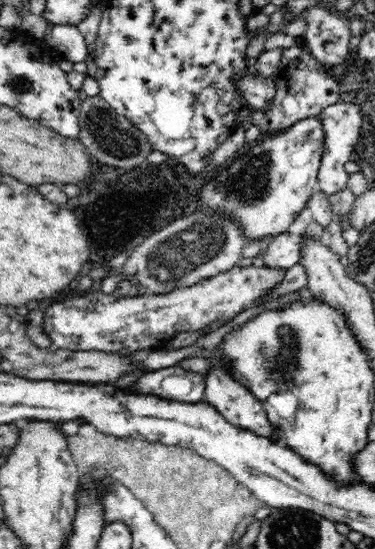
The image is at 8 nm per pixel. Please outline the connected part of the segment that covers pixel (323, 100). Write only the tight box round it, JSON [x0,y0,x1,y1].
[236,43,340,139]

